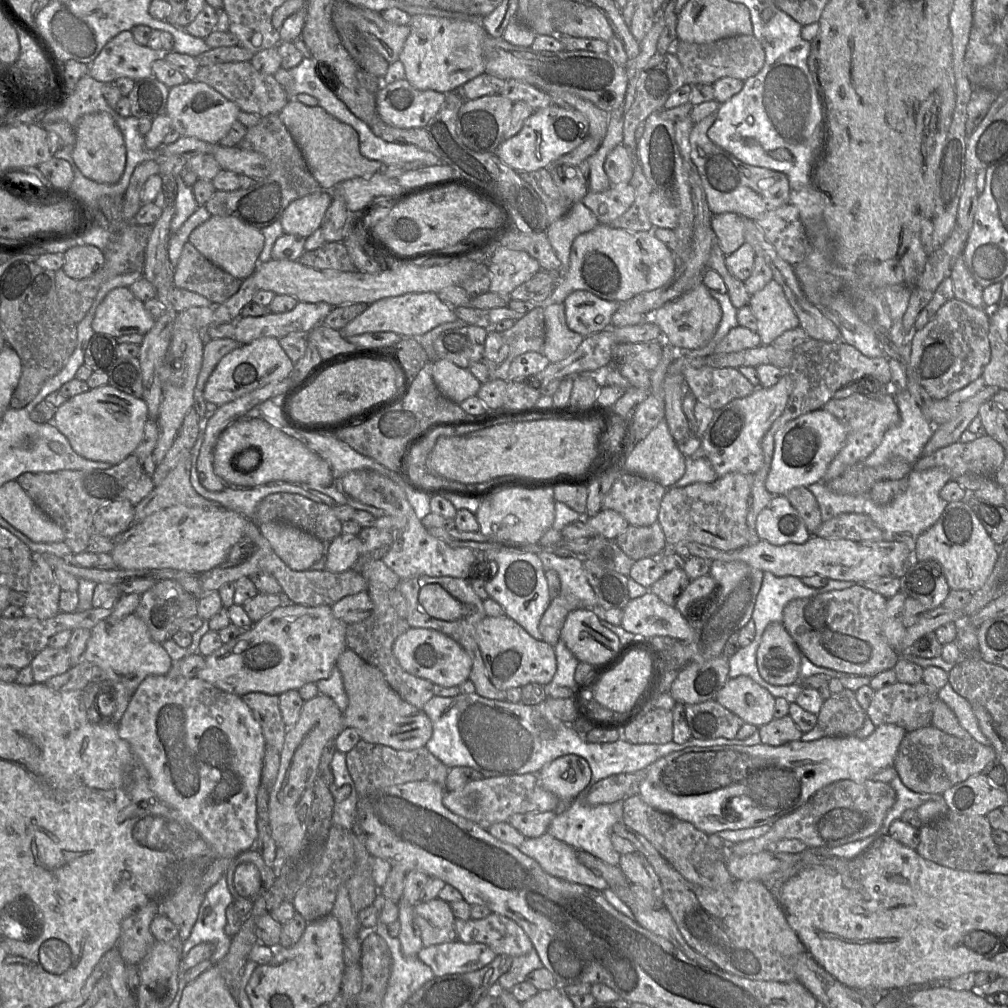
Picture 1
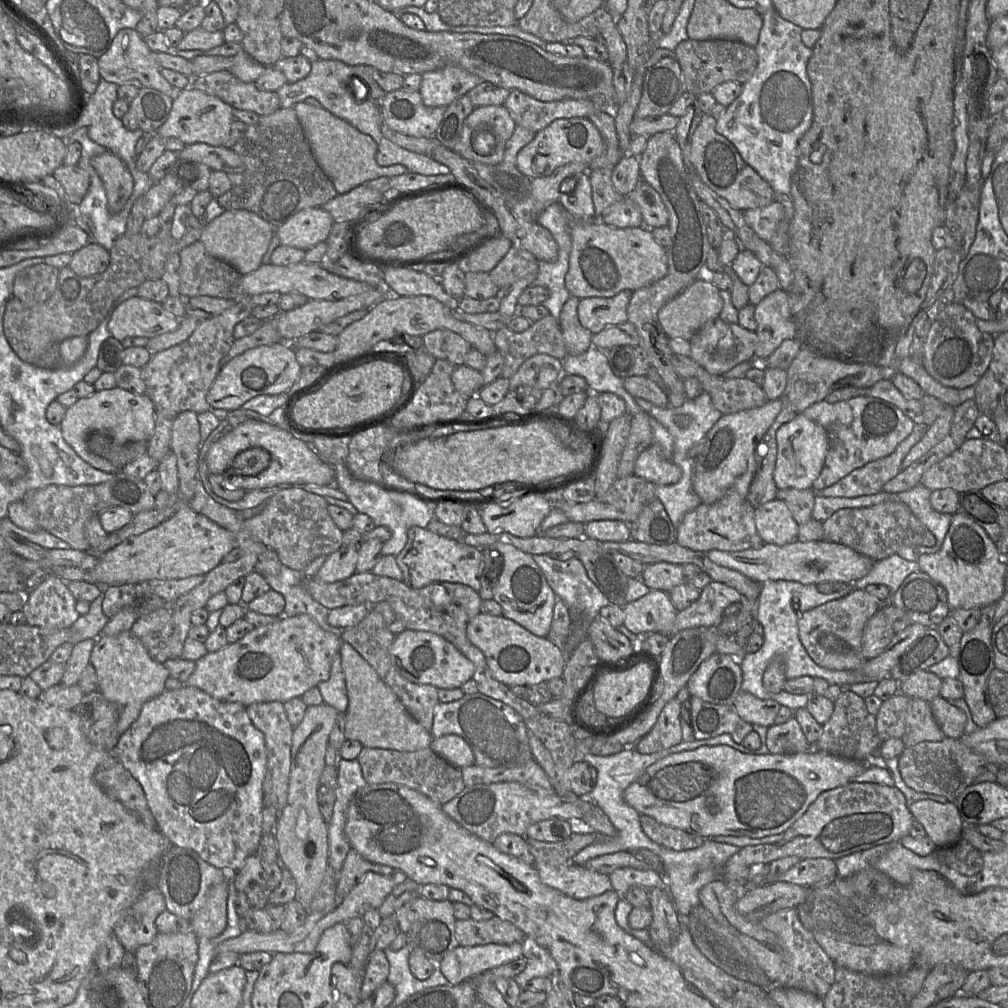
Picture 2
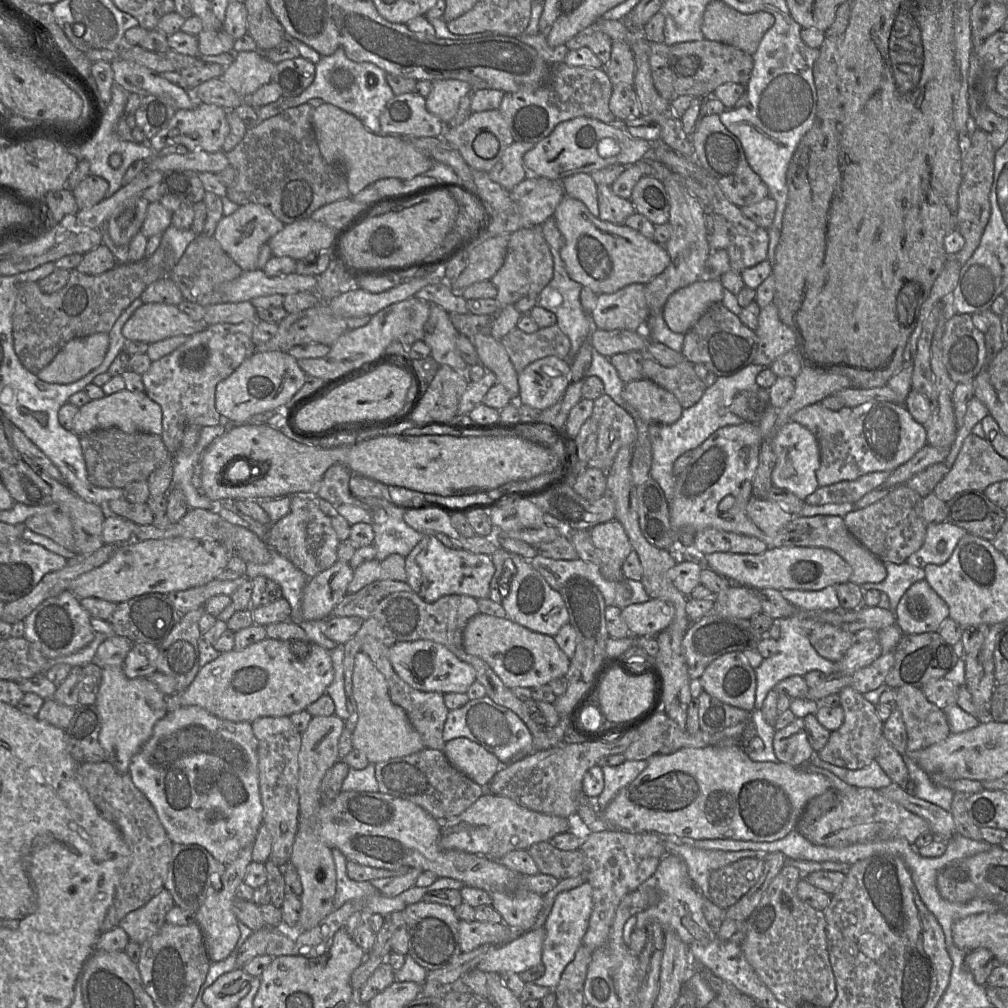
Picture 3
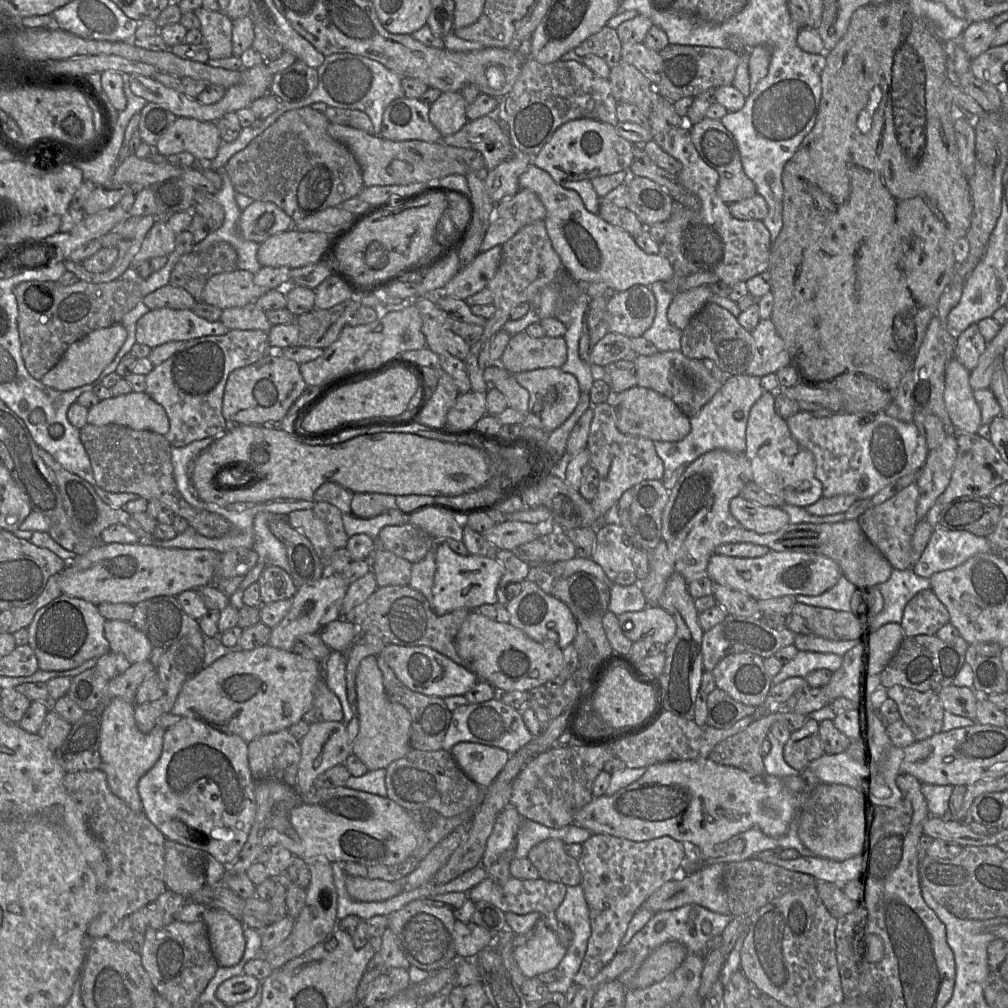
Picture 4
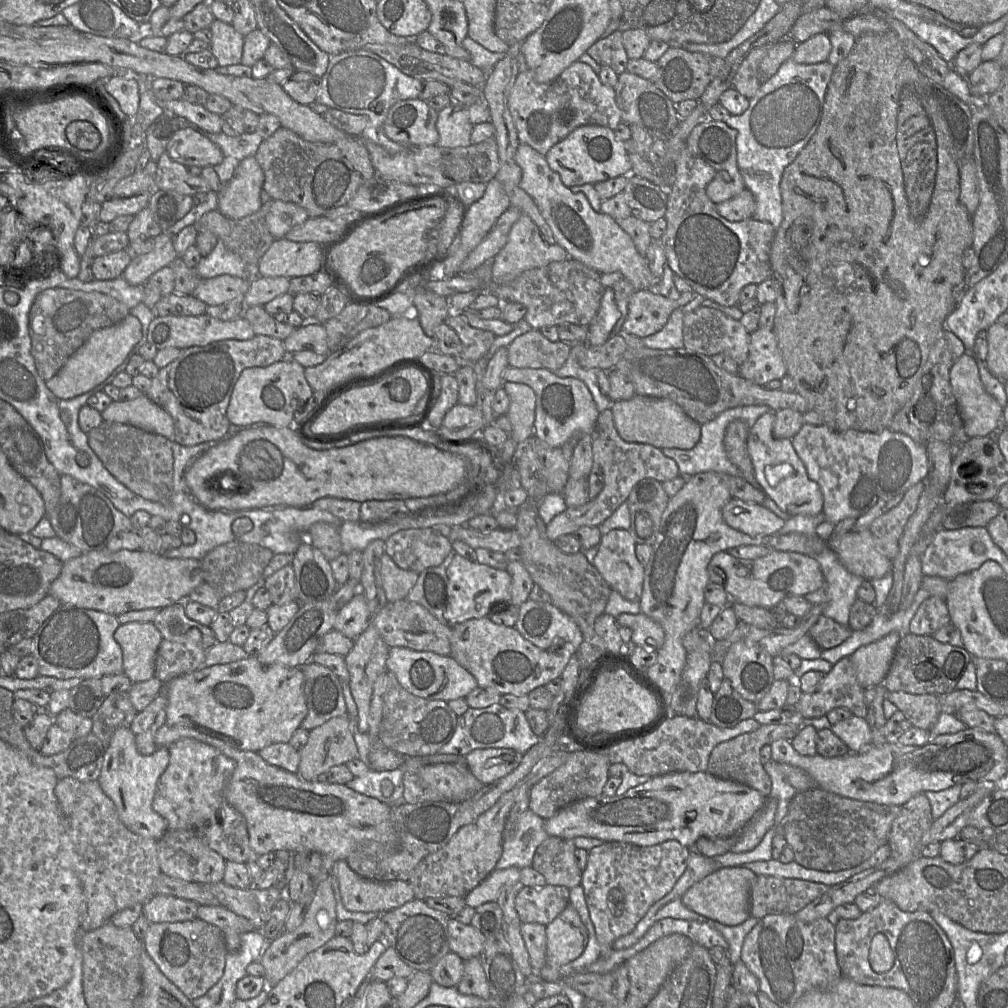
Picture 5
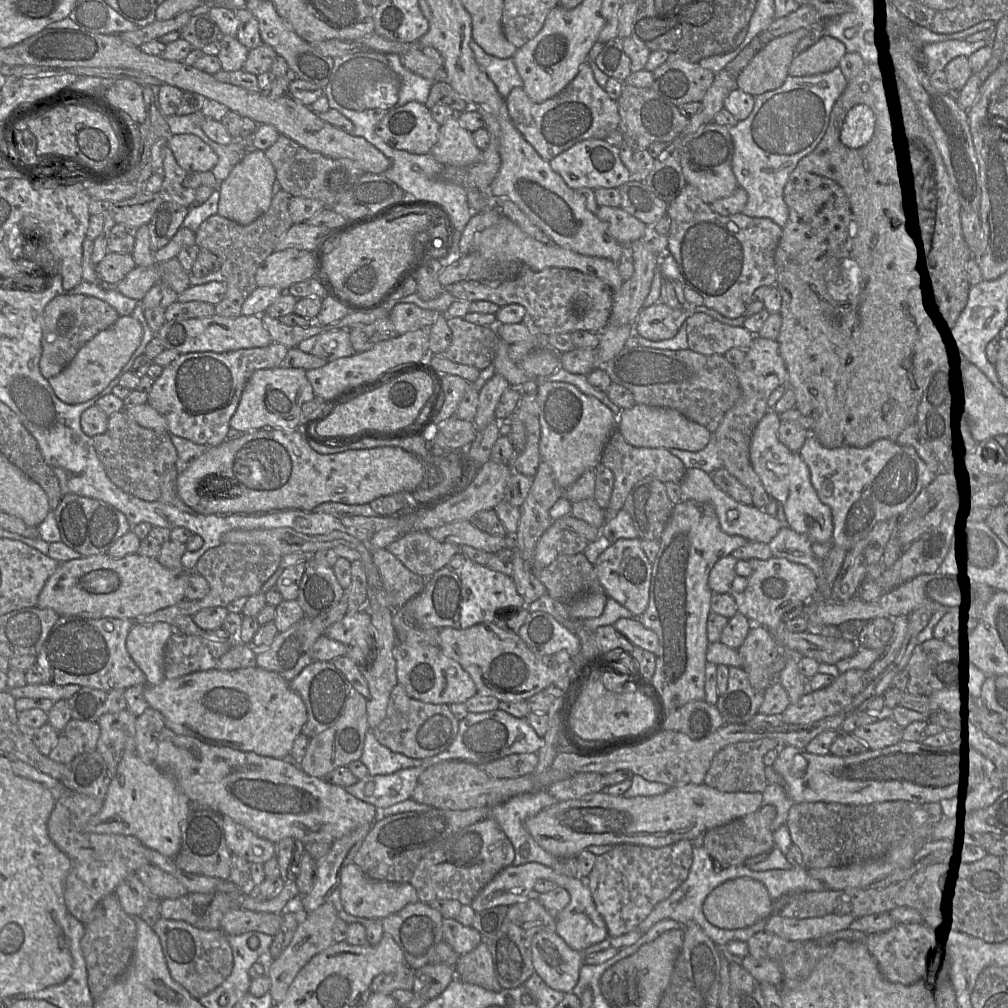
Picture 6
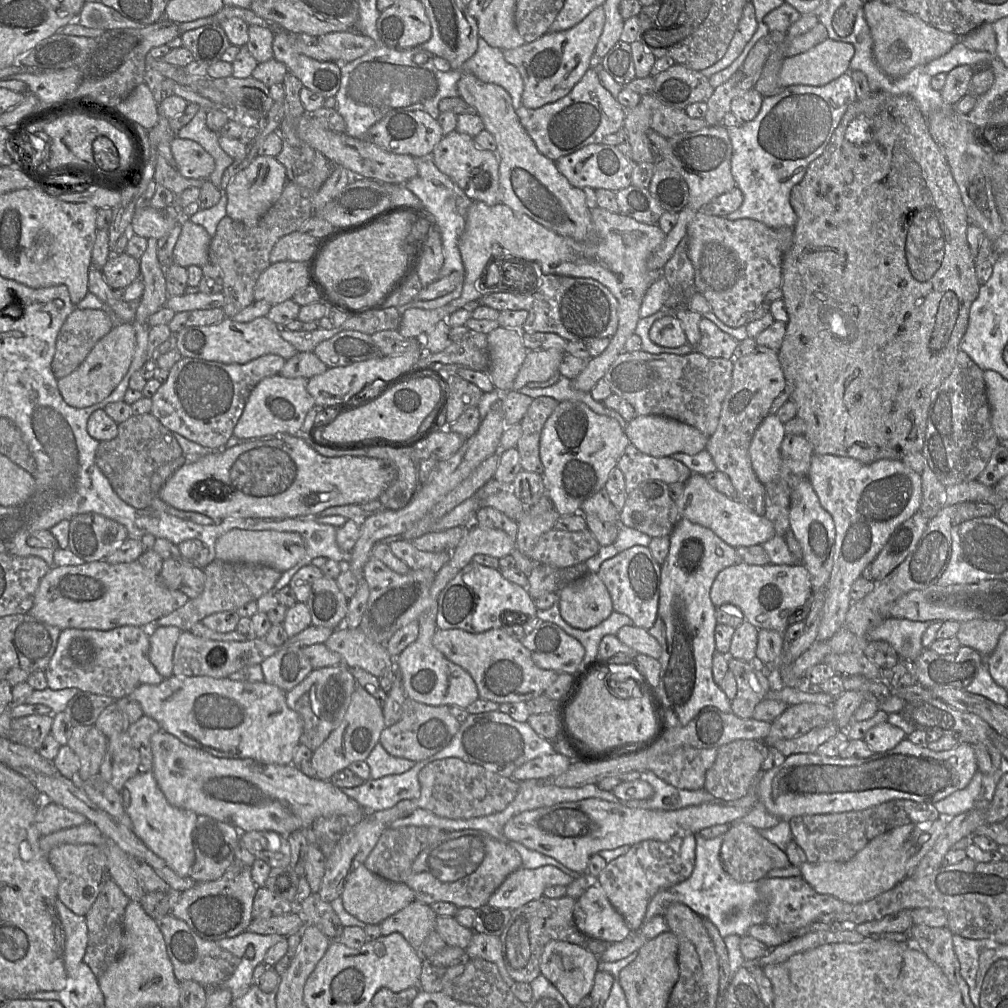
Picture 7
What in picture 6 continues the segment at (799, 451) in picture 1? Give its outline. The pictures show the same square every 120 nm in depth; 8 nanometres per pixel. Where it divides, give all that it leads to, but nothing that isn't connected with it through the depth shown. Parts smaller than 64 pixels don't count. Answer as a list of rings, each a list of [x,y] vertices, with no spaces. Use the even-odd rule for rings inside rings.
[[[769,410],[757,424],[751,438],[749,456],[767,494],[781,504],[787,523],[794,531],[806,535],[812,542],[830,543],[833,535],[833,517],[823,504],[810,481],[808,466],[798,452],[792,452],[777,438],[781,420]]]

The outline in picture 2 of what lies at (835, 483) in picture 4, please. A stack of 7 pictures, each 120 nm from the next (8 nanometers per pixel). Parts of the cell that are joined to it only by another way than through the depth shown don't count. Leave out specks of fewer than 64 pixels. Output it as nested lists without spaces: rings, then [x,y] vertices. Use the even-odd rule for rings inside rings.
[[[856,396],[835,403],[824,399],[806,408],[803,414],[822,426],[828,435],[824,466],[812,485],[814,493],[835,484],[857,468],[890,455],[915,426],[897,406],[871,396]]]

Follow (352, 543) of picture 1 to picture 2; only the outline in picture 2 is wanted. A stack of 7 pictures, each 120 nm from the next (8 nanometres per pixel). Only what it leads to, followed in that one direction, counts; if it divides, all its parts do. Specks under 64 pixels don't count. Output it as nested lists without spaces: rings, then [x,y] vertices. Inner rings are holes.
[[[342,545],[327,557],[315,577],[326,583],[345,580],[356,572],[357,562],[358,545]]]

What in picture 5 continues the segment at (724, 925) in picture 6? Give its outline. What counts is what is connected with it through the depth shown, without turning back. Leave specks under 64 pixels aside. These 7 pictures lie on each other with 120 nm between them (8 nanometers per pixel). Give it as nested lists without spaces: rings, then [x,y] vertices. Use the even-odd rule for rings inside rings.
[[[741,866],[720,868],[691,886],[683,895],[682,902],[710,920],[737,926],[750,918],[750,891],[756,877],[755,873]]]

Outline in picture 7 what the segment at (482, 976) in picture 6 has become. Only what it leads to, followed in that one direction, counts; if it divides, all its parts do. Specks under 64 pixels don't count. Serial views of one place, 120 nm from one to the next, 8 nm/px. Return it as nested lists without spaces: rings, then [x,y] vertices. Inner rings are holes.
[[[474,932],[465,949],[469,958],[482,958],[495,964],[504,982],[511,988],[516,983],[508,974],[501,952],[500,936],[491,936]]]

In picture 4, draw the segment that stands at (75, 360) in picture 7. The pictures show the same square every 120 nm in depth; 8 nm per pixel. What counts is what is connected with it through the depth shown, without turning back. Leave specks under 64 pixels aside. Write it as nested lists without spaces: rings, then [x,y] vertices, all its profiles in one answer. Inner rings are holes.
[[[118,278],[106,283],[88,283],[79,280],[73,285],[61,285],[58,281],[27,281],[13,289],[18,305],[18,333],[21,356],[29,374],[40,381],[61,359],[67,348],[90,332],[121,323],[122,318],[143,300],[139,286],[131,280]]]

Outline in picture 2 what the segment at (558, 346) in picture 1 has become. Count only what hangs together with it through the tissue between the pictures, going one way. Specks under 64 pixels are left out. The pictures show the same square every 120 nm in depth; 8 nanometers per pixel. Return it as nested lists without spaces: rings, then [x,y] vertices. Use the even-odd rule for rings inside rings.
[[[575,296],[565,302],[559,318],[559,326],[563,335],[568,355],[581,355],[592,346],[592,333],[583,327],[578,318],[580,299]]]

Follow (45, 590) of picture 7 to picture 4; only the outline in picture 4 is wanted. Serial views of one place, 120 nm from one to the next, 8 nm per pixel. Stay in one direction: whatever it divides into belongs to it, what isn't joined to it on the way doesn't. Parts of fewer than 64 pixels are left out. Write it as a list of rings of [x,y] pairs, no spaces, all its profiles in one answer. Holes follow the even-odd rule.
[[[100,543],[84,555],[68,563],[61,572],[62,594],[83,599],[98,606],[101,603],[126,603],[136,605],[157,596],[174,596],[212,584],[214,572],[221,560],[221,554],[210,549],[162,548],[150,544]]]

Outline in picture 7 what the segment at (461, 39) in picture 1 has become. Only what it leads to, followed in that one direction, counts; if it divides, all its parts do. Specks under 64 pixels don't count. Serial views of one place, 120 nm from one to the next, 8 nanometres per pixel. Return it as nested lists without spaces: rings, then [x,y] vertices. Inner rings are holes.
[[[454,130],[444,135],[434,148],[431,158],[436,167],[457,184],[473,202],[484,202],[487,205],[502,203],[497,154],[479,148],[467,134]]]

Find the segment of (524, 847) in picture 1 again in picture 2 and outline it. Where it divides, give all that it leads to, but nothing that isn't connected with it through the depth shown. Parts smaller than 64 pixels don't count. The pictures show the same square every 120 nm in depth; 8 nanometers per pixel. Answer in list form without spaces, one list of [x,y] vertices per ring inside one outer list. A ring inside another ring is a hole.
[[[535,860],[534,865],[544,884],[575,899],[587,899],[613,890],[608,875],[589,870],[574,862],[552,866]]]

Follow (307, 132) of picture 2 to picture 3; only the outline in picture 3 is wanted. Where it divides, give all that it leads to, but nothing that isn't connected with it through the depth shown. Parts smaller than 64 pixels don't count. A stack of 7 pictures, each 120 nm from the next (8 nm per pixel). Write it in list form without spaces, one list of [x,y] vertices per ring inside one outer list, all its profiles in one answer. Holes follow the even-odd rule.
[[[329,103],[313,109],[312,124],[324,160],[345,170],[350,195],[357,194],[380,179],[408,180],[424,175],[435,163],[400,136],[375,134],[354,115]]]

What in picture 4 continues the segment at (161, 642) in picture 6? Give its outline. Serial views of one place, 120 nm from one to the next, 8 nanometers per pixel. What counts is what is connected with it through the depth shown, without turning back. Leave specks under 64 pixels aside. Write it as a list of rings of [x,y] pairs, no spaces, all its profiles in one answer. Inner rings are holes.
[[[106,620],[104,634],[111,652],[123,655],[131,664],[151,659],[154,647],[147,636],[130,622]]]

